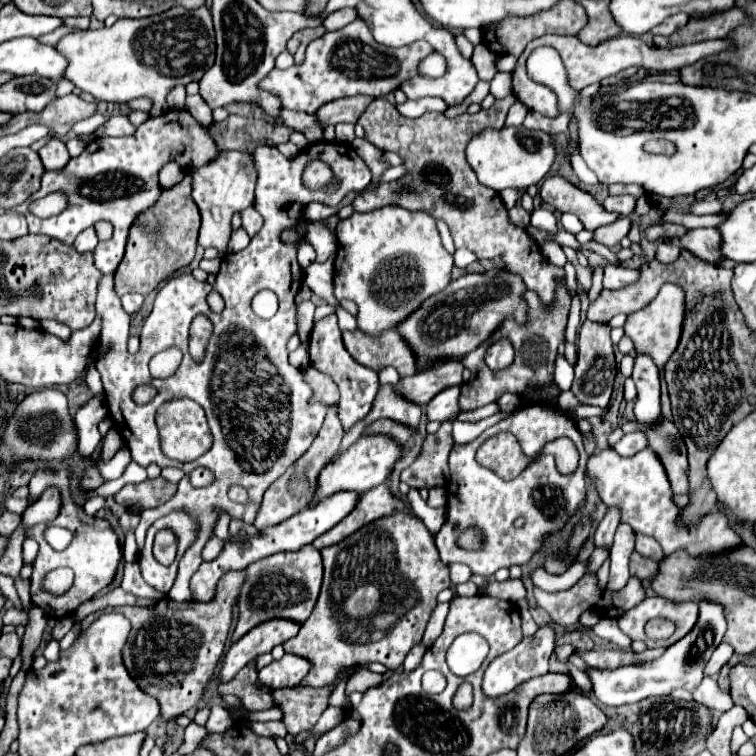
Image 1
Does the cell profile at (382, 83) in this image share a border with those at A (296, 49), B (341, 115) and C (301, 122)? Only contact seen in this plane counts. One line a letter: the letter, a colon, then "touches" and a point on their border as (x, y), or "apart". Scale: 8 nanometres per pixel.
A: touches (306, 49)
B: touches (343, 98)
C: touches (298, 110)

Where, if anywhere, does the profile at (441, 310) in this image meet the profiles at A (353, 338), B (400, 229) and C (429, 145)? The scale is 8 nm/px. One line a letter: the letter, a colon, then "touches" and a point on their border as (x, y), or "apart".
A: touches (409, 348)
B: touches (421, 303)
C: touches (517, 274)

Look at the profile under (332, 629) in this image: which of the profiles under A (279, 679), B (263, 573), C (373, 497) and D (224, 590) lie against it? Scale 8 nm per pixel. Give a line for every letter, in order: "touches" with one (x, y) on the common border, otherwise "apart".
A: touches (305, 659)
B: touches (320, 586)
C: touches (365, 524)
D: apart

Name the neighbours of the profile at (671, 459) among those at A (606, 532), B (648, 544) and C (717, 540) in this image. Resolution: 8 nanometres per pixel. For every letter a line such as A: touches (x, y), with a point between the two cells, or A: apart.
A: apart
B: apart
C: touches (663, 468)

